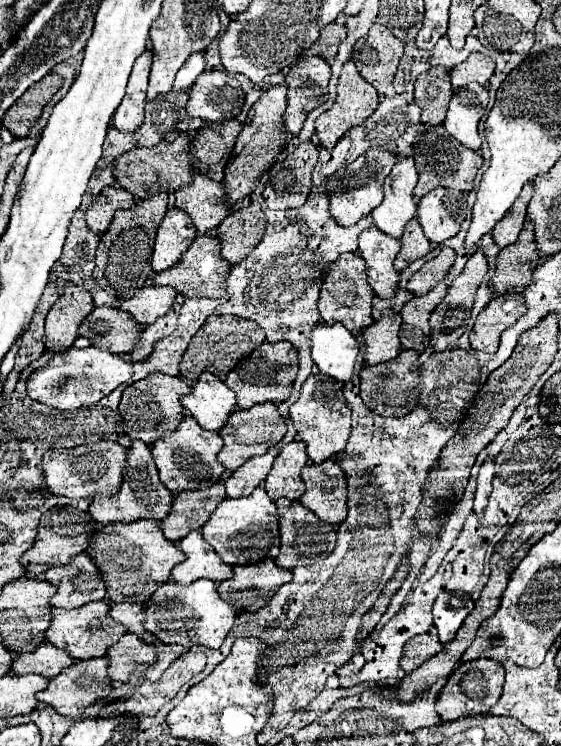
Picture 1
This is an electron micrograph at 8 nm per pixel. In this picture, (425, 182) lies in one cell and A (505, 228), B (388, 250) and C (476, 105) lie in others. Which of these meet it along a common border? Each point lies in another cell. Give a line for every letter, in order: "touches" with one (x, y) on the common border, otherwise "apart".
A: apart
B: apart
C: touches (457, 139)

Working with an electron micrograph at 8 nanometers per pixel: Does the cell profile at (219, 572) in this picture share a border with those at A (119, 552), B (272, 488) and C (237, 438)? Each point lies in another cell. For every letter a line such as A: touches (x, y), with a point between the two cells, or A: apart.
A: touches (177, 563)
B: apart
C: apart

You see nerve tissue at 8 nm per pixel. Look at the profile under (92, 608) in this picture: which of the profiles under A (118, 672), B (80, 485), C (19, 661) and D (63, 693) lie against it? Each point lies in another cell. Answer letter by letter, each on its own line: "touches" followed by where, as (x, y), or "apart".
A: touches (115, 643)
B: apart
C: touches (61, 648)
D: touches (90, 658)

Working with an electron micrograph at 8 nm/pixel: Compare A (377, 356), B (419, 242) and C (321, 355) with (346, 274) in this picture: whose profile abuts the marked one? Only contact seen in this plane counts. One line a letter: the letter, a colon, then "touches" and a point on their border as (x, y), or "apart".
A: touches (367, 325)
B: apart
C: touches (337, 322)

